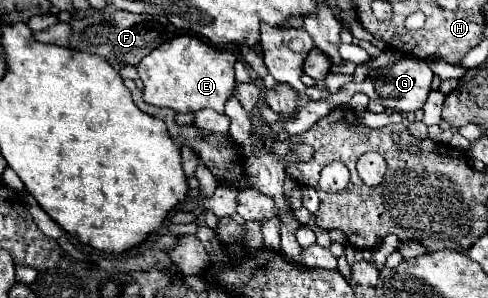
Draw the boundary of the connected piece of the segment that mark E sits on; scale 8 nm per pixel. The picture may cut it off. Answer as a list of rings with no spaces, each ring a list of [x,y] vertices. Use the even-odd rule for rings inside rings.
[[[181,34],[147,54],[137,64],[137,72],[145,84],[143,98],[147,104],[173,108],[175,112],[197,112],[203,108],[223,112],[223,106],[237,84],[233,64],[233,52],[213,48],[197,36]]]

